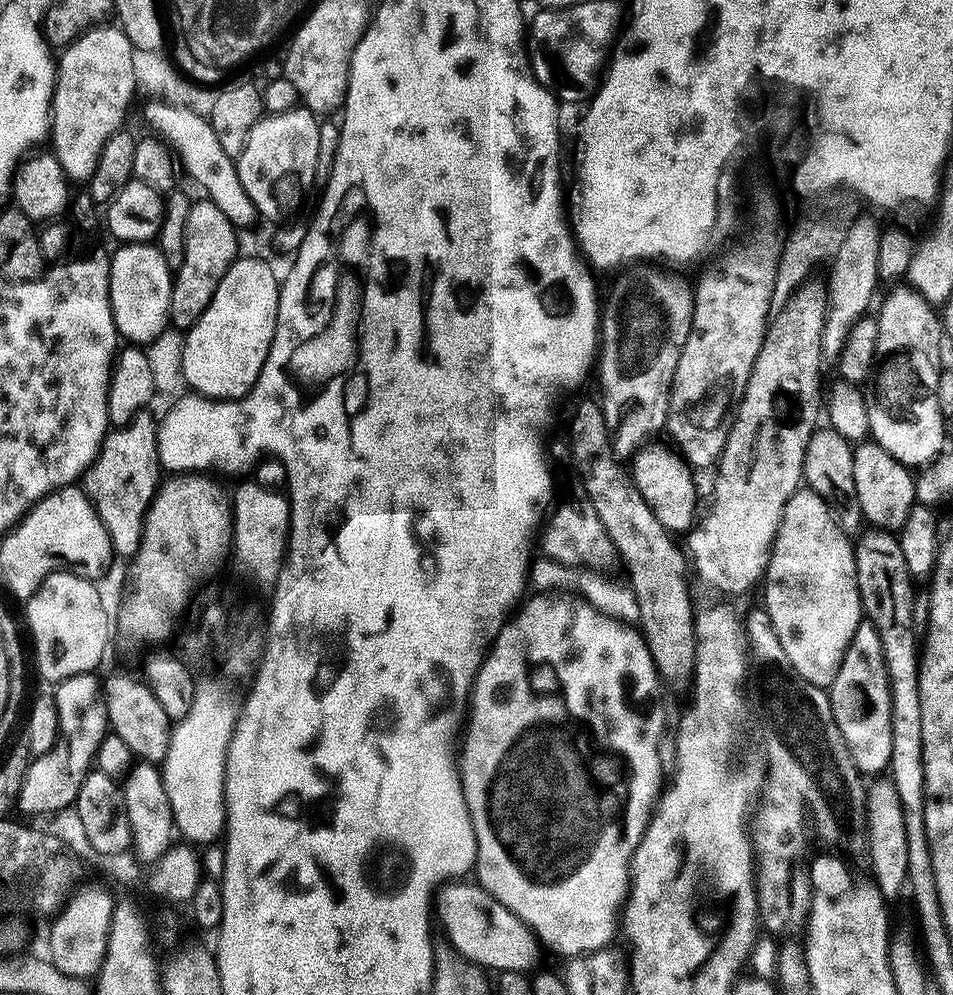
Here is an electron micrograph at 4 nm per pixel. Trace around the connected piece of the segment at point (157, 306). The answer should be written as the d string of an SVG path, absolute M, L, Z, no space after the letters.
M121 243L120 248L113 256L110 256L108 266L108 285L110 286L110 306L112 307L112 317L116 323L117 333L124 336L129 345L149 346L164 331L169 331L170 317L170 298L172 297L172 281L174 279L173 269L166 266L164 253L160 251L155 243L147 244L126 244Z

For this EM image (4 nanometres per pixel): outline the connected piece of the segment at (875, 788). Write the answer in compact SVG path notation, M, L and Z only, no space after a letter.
M875 777L872 784L867 785L865 791L865 837L866 853L870 860L871 877L886 900L897 896L903 889L907 879L906 866L906 828L901 799L891 777Z

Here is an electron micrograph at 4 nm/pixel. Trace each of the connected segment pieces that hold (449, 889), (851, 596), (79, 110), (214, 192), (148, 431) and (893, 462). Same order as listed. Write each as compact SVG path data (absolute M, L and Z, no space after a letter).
M449 882L443 887L439 889L438 895L435 897L434 900L434 910L436 914L440 914L440 922L444 926L445 932L448 934L448 937L446 937L447 943L451 945L451 947L455 948L457 952L460 953L460 955L467 958L467 960L472 961L473 964L479 964L481 968L485 970L493 970L492 968L496 968L495 971L497 973L502 972L522 972L527 973L529 971L528 968L535 969L537 965L536 963L540 960L540 952L542 953L542 945L539 940L536 938L536 933L532 931L531 928L528 927L528 925L523 924L521 920L515 916L509 908L506 906L502 906L500 903L498 903L497 900L495 900L494 897L488 891L486 891L485 888L480 887L479 883L472 882L472 884L464 884L468 882Z
M798 490L786 502L782 510L782 522L776 531L776 540L772 544L772 552L768 555L768 570L762 577L762 589L764 588L764 601L762 607L767 612L774 630L778 634L778 642L782 642L782 650L786 650L786 658L792 663L791 671L800 676L806 682L818 685L819 688L827 689L832 679L838 674L838 666L850 646L850 638L854 638L854 630L862 622L862 605L860 603L860 591L856 581L856 554L853 541L849 533L845 532L836 521L833 509L820 497L817 492L811 490Z
M93 26L81 31L58 56L56 88L52 92L50 113L51 151L58 158L69 181L92 179L102 146L110 134L125 127L124 115L137 95L134 52L130 38L119 26Z
M162 100L151 101L146 110L149 122L154 129L173 148L180 159L181 167L206 192L210 199L218 206L218 210L229 218L232 225L238 230L248 230L252 224L259 221L257 208L246 194L241 178L237 174L236 163L233 157L228 156L214 135L213 126L205 115L196 113L192 108L174 105Z
M147 411L140 412L125 428L109 431L96 455L96 461L82 477L82 491L94 506L102 526L106 526L112 551L117 557L130 558L138 550L144 529L144 515L162 483L156 433L158 424L148 415Z
M873 440L861 441L852 453L854 458L854 484L857 487L861 515L880 530L896 532L903 526L916 502L915 477L899 460L893 458Z

